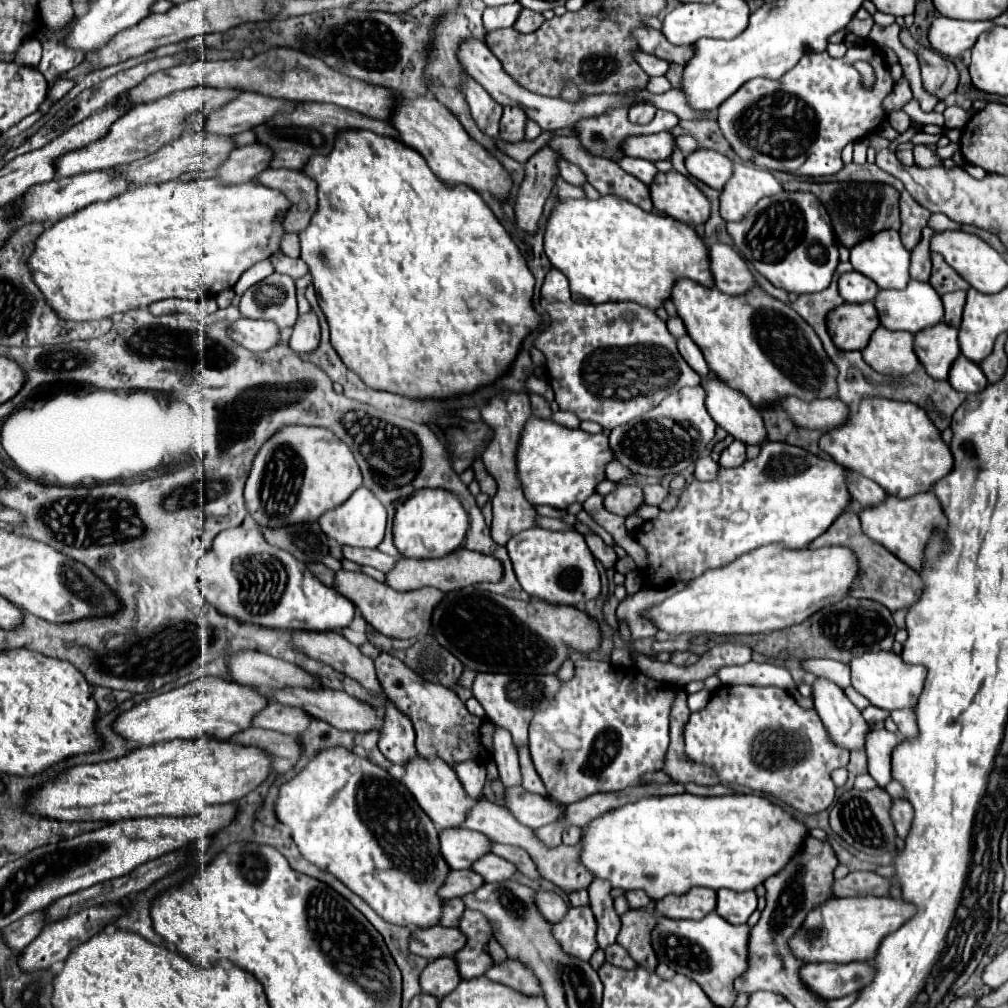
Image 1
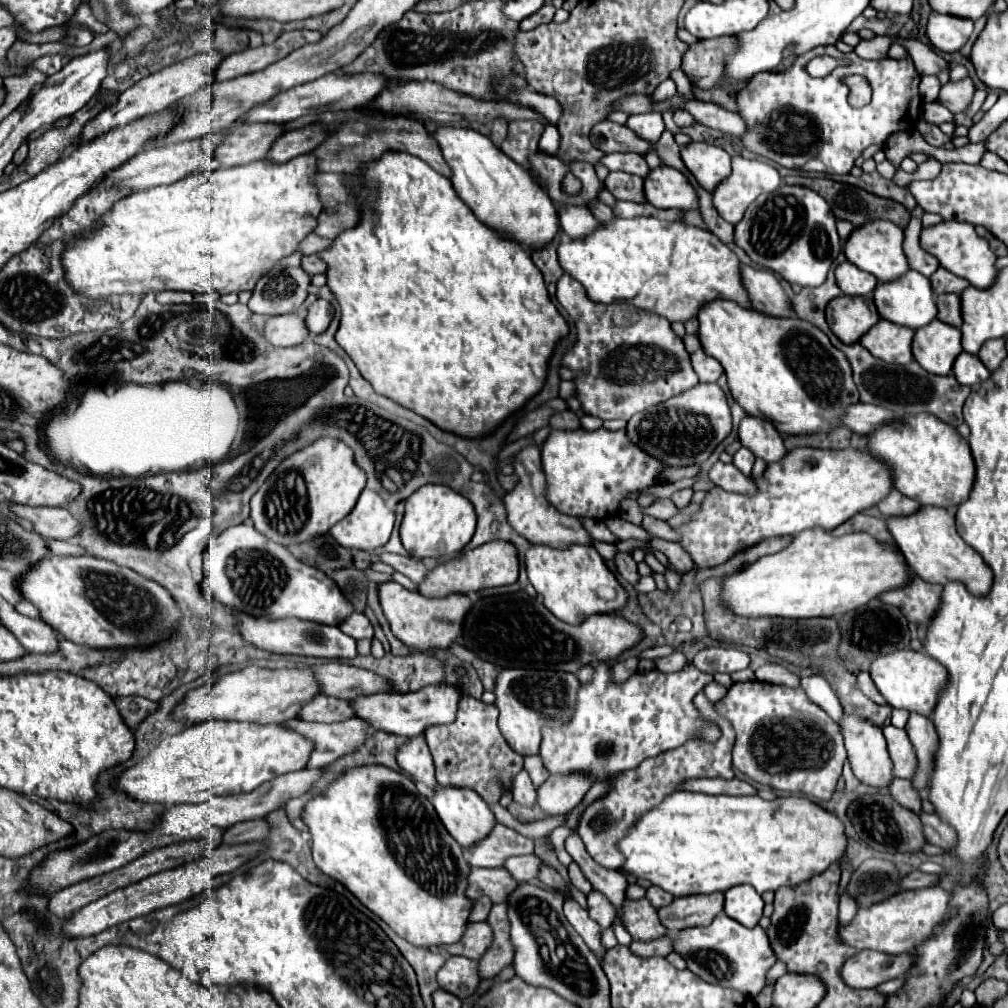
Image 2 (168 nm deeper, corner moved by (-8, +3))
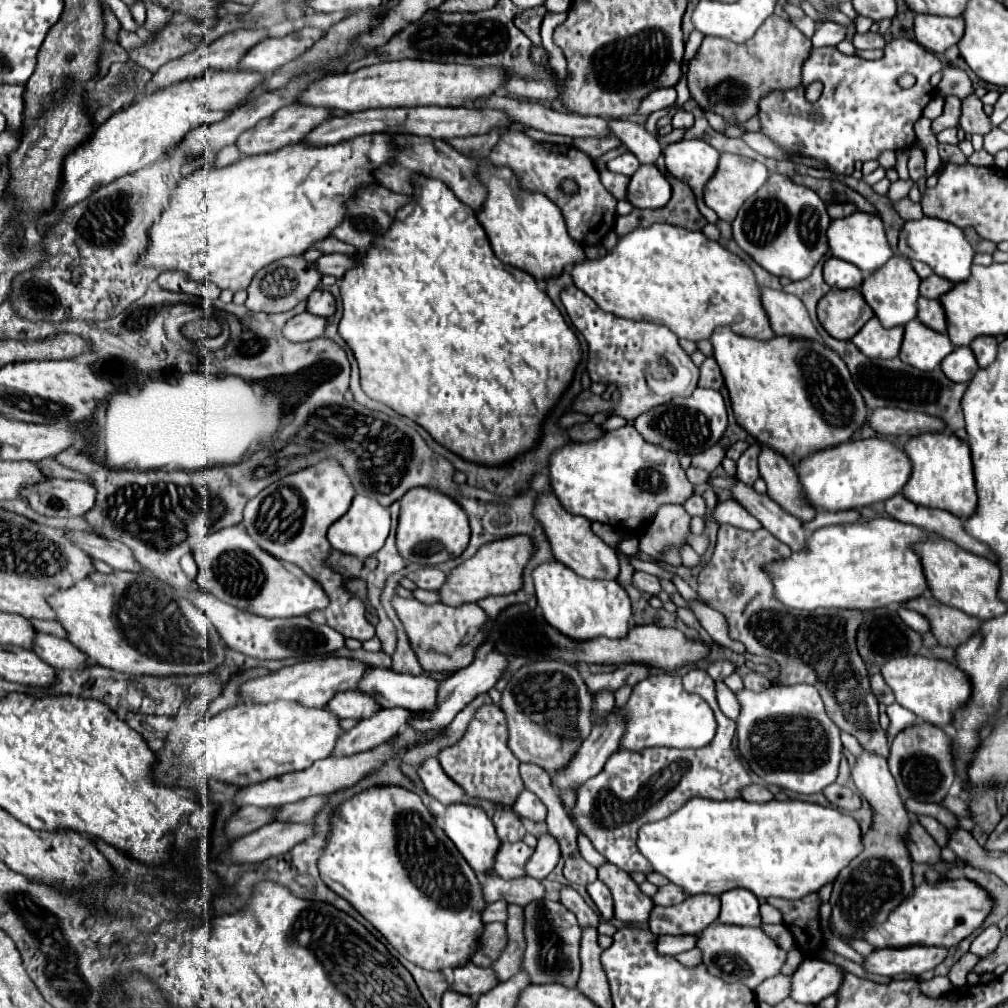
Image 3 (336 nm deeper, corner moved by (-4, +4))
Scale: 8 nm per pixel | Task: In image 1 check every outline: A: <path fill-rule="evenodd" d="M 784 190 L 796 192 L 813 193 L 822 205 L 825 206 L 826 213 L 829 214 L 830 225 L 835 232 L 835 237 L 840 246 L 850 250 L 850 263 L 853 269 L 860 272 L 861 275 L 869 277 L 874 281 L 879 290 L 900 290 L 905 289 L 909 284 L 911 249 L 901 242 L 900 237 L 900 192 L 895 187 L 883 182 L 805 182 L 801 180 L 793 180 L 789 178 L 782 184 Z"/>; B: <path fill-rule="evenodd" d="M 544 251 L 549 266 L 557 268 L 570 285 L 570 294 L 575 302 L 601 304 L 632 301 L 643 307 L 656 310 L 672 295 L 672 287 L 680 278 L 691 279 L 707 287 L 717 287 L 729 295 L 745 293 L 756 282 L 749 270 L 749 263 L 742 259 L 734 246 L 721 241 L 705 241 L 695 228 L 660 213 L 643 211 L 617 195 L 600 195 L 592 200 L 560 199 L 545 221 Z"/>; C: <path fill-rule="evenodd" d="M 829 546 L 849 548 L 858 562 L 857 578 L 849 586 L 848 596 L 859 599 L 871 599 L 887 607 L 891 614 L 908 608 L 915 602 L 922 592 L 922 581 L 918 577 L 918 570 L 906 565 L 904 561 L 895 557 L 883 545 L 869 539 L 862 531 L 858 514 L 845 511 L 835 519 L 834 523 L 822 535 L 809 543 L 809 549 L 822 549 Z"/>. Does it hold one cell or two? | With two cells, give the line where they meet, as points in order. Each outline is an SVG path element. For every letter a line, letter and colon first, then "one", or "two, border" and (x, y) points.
A: two, border (898, 230), (889, 228), (877, 232), (849, 249)
B: two, border (707, 241), (705, 244), (706, 259), (708, 261), (706, 267), (714, 285)
C: one

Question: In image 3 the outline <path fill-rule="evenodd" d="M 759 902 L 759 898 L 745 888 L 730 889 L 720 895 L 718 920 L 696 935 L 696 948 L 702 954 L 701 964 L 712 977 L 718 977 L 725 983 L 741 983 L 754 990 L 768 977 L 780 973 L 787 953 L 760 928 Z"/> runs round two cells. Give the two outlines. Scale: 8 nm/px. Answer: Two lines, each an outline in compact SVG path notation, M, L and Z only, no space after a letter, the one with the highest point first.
M730 889L720 895L718 920L721 924L760 927L762 920L759 915L759 902L759 898L749 889Z
M717 920L696 936L696 948L702 954L701 964L712 977L718 977L725 983L741 983L754 990L768 977L779 974L786 961L787 953L760 927L721 924Z

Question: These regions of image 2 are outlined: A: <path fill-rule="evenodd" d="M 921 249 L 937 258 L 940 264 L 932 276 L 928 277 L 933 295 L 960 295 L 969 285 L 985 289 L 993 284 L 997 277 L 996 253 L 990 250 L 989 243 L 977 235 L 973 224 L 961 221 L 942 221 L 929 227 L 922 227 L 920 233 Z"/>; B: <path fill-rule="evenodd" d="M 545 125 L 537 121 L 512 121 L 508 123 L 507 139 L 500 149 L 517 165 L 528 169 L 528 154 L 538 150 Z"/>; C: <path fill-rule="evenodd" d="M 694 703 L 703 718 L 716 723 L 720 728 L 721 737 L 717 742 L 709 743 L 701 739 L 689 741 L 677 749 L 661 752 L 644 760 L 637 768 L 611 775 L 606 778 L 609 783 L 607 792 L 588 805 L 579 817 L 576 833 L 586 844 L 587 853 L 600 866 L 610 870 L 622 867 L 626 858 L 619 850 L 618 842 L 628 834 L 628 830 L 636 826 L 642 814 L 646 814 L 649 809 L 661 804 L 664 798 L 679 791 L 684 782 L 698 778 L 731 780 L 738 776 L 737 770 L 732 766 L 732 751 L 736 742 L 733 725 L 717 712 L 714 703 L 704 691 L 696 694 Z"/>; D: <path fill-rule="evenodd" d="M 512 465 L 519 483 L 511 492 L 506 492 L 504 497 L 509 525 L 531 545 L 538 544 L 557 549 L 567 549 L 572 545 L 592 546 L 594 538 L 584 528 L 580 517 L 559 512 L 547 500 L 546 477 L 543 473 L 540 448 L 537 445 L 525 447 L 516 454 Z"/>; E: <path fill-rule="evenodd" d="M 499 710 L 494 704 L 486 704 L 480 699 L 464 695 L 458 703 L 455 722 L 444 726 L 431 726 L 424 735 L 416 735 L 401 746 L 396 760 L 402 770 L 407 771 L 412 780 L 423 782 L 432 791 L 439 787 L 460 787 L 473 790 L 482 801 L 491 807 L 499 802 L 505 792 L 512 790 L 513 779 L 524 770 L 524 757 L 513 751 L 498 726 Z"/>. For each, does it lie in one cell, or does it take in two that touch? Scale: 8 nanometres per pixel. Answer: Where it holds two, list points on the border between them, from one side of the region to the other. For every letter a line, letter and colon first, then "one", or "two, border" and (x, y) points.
A: two, border (940, 267), (944, 267), (951, 273), (963, 277), (970, 284)
B: one
C: one
D: one
E: two, border (424, 735), (435, 768), (435, 779), (440, 786)

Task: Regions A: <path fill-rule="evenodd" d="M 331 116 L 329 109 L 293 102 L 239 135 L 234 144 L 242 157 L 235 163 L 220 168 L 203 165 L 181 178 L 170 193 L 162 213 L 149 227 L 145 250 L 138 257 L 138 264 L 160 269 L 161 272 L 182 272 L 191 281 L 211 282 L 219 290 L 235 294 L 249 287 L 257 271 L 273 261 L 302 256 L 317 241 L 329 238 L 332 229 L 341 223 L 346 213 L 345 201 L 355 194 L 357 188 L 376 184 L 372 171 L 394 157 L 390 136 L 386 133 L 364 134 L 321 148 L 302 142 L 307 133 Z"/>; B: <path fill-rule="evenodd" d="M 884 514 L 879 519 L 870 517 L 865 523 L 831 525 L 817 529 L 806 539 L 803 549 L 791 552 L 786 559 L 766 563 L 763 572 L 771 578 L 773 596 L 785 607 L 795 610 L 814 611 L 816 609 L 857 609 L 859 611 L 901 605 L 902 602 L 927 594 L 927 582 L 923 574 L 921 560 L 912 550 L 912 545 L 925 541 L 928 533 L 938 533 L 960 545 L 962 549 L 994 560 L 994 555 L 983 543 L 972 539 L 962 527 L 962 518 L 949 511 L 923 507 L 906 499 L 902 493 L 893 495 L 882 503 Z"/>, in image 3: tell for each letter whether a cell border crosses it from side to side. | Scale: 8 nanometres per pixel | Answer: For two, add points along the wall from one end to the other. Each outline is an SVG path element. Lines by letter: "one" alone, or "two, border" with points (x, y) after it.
A: two, border (301, 142), (289, 143), (263, 154), (242, 156)
B: two, border (884, 514), (902, 522), (919, 526), (928, 532)

